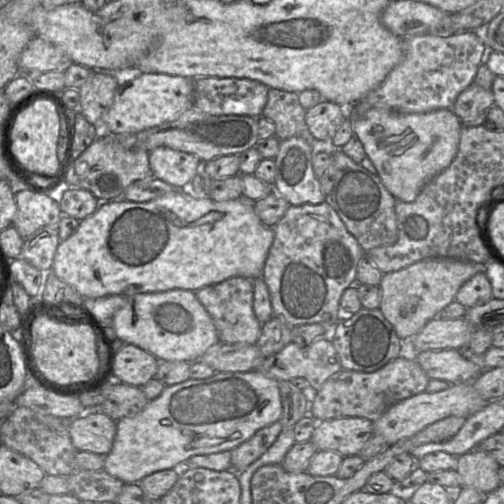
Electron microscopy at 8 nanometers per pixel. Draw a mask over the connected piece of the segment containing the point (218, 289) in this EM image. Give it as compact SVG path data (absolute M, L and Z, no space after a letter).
M232 277L208 285L195 292L217 330L219 342L226 344L256 344L262 324L253 311L253 282L244 277Z

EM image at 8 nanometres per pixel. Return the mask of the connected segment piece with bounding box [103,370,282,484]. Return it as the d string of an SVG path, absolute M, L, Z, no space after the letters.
M258 370L216 372L206 379L188 379L166 386L156 399L131 417L116 421L116 435L111 451L105 456L103 470L125 484L139 483L146 476L166 469L181 469L193 456L231 451L249 440L258 430L280 421L282 404L278 381Z

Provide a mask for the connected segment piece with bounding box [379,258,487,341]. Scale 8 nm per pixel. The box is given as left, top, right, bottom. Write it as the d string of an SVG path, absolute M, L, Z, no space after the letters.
M427 258L382 276L380 310L398 337L407 341L454 301L459 288L487 264L453 258Z

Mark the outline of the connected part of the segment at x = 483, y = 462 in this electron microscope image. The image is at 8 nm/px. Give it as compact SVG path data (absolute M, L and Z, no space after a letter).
M473 449L457 457L455 470L462 478L463 487L489 494L501 485L500 468L499 463L489 453Z

